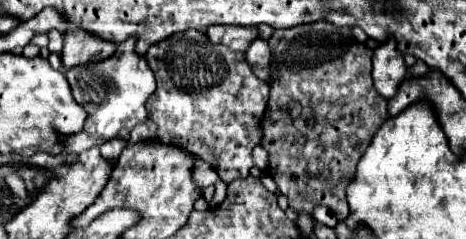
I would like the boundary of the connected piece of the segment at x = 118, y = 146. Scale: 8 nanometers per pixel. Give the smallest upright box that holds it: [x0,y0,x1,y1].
[100,130,128,161]

